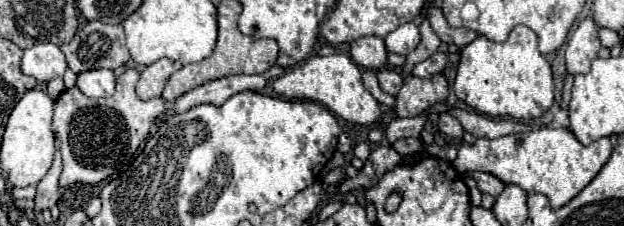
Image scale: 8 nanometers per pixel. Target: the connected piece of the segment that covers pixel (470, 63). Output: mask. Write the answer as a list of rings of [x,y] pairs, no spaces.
[[[518,25],[504,43],[494,43],[478,35],[472,43],[460,49],[454,93],[488,117],[510,115],[522,121],[542,117],[554,101],[554,79],[548,61],[536,47],[536,33],[530,27]]]

